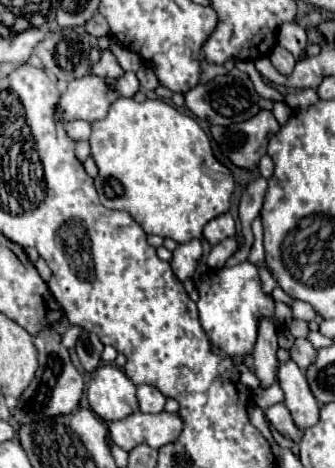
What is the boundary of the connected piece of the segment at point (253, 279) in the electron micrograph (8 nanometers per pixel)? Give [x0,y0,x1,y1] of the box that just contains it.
[197,261,277,357]

